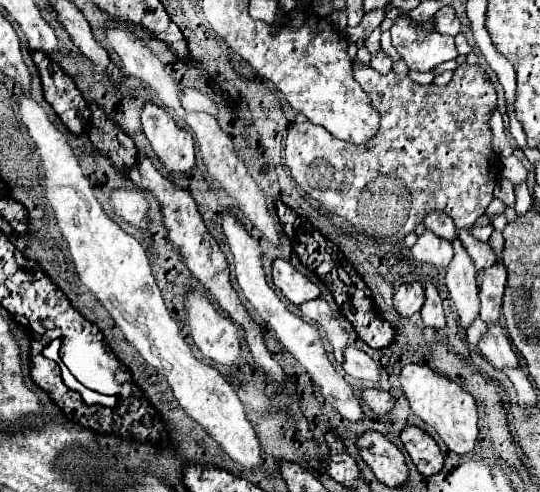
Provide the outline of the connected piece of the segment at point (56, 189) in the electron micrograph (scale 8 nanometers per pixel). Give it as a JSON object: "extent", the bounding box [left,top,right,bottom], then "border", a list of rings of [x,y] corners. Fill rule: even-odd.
{"extent":[19,97,261,467],"border":[[[21,97],[19,115],[23,117],[23,125],[27,129],[31,123],[31,131],[35,131],[31,135],[41,139],[41,143],[35,141],[35,145],[45,169],[47,199],[55,209],[57,223],[69,245],[81,281],[99,297],[99,301],[115,319],[117,327],[123,331],[125,339],[143,355],[149,365],[167,377],[173,395],[185,413],[203,425],[233,461],[245,467],[257,467],[261,461],[261,447],[251,423],[245,419],[243,403],[217,369],[201,363],[193,355],[189,343],[181,335],[177,321],[165,307],[143,245],[133,235],[125,233],[119,223],[115,223],[103,211],[101,203],[93,195],[91,183],[73,157],[73,149],[69,147],[63,133],[47,119],[43,107],[31,97]]]}

